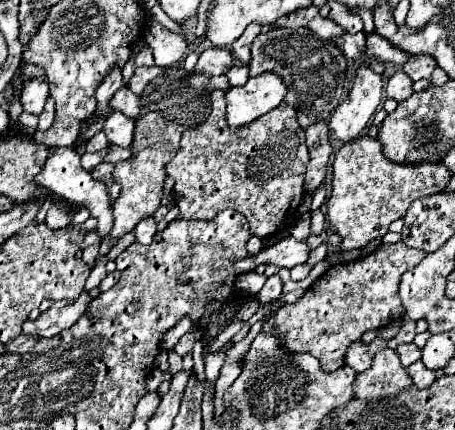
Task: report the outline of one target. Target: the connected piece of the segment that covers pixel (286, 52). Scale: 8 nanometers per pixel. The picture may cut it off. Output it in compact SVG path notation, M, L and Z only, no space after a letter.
M269 28L255 38L251 54L253 54L249 64L251 76L275 72L287 82L287 104L297 110L297 122L303 128L327 120L331 112L341 104L345 80L345 56L329 40L319 38L307 28L297 30Z

